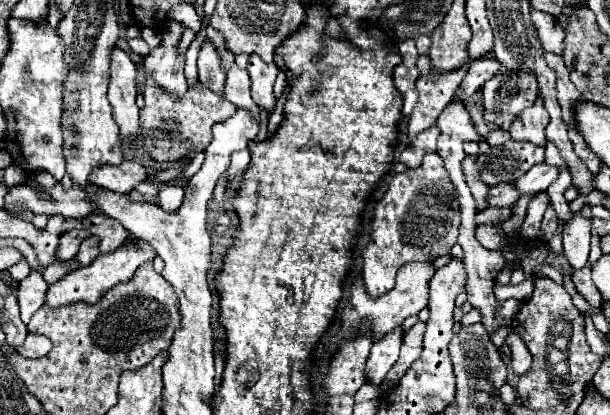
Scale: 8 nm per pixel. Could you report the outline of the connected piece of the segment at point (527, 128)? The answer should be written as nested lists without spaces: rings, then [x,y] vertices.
[[[538,97],[536,103],[528,109],[524,109],[518,117],[516,117],[516,123],[512,125],[512,139],[514,141],[528,141],[528,143],[534,143],[534,145],[546,145],[546,137],[544,137],[544,129],[548,125],[550,117],[548,113],[544,111],[544,105],[542,105],[542,99]]]

